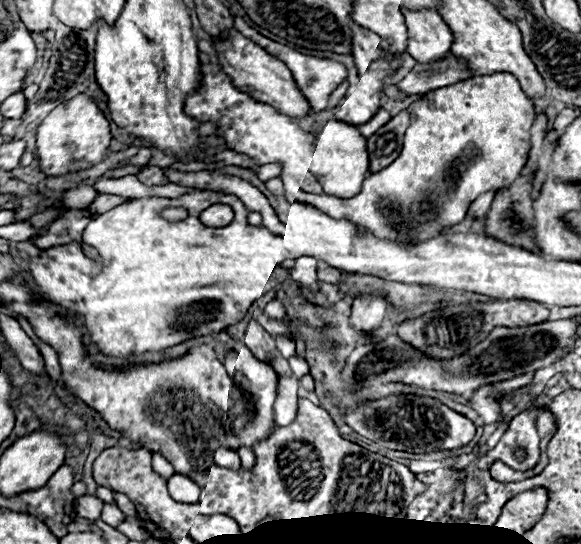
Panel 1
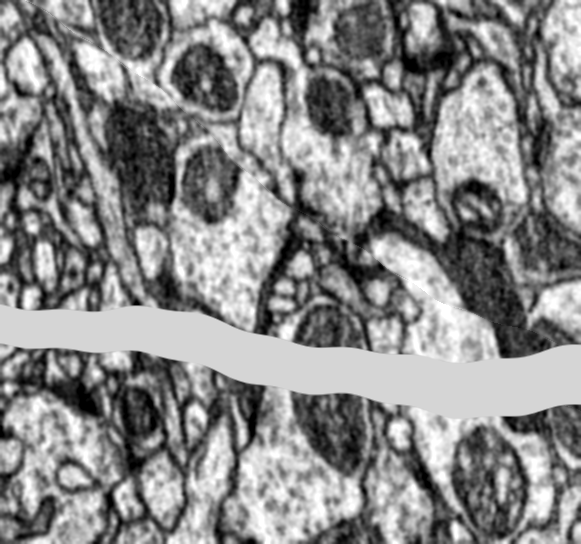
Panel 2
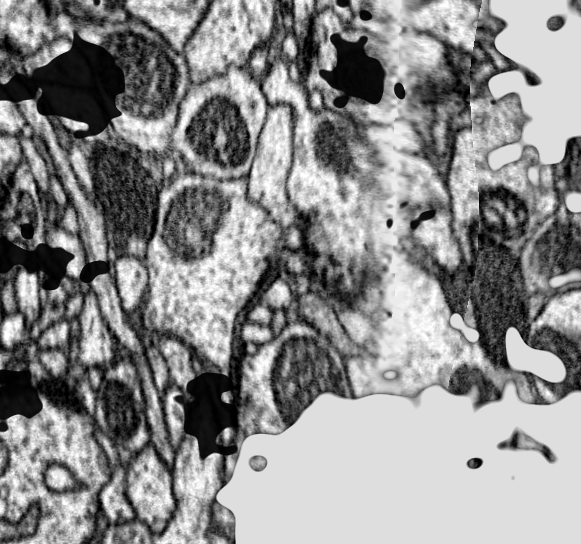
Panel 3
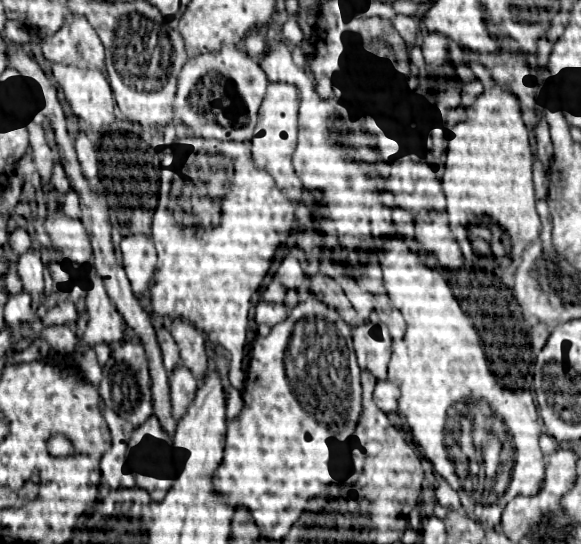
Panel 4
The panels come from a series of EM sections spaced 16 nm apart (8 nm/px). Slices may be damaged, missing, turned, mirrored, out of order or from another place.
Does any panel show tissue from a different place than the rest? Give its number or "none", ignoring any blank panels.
1

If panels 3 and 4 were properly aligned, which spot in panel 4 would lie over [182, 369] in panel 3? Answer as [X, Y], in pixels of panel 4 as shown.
[193, 353]

